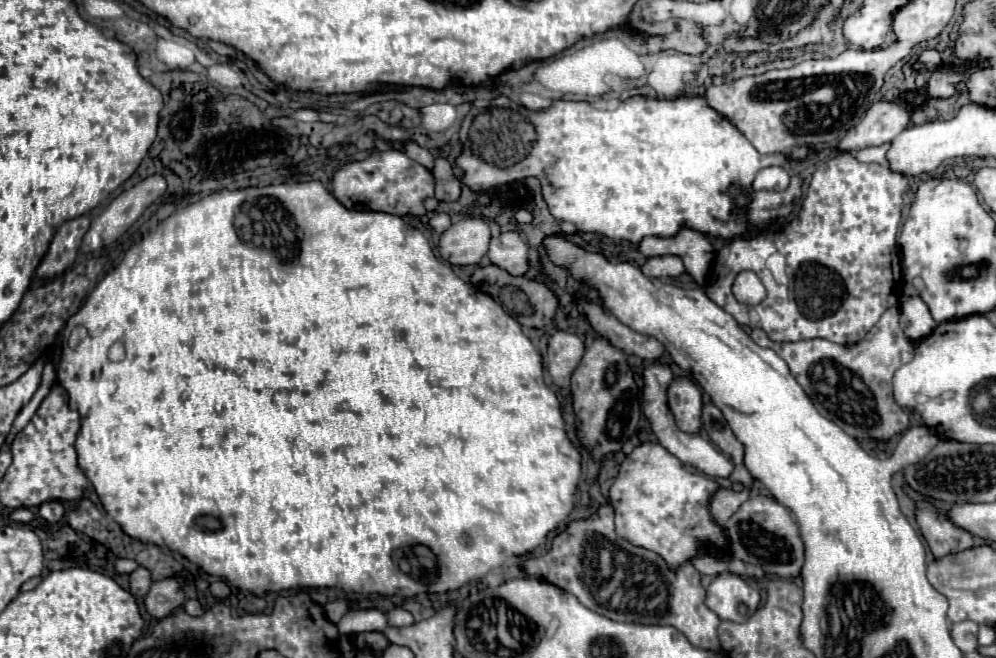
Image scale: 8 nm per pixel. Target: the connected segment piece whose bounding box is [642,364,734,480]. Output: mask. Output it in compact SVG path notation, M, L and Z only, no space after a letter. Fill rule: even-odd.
M652 364L644 370L644 390L642 390L642 400L644 400L644 414L650 420L650 426L656 434L656 438L660 440L660 444L674 454L682 464L692 466L694 470L698 470L704 476L716 478L716 480L728 480L730 474L734 472L734 462L730 462L730 458L726 454L722 454L712 442L700 438L700 436L692 436L692 434L684 434L682 430L678 430L674 416L670 414L668 408L668 398L666 398L666 390L670 386L670 382L674 380L674 374L670 370L670 366L666 364Z

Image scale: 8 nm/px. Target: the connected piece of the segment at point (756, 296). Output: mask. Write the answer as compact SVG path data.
M742 272L738 274L738 278L734 280L732 292L736 296L738 302L742 304L760 304L766 298L766 288L760 282L760 278L754 272Z

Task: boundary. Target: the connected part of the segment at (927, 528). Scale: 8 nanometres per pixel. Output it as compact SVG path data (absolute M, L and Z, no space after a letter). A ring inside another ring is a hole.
M926 502L916 506L916 522L918 522L918 526L922 526L922 536L926 538L928 546L936 558L940 558L948 552L958 552L958 550L974 546L972 534L956 528L950 520L940 518L936 514L936 510Z

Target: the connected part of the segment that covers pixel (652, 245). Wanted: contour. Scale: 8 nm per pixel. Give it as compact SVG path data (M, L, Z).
M682 228L674 238L648 236L640 242L638 250L648 258L650 256L666 256L666 254L674 254L674 256L682 258L686 272L700 286L704 286L710 262L714 258L714 248L712 248L710 240L704 234L690 230L690 228Z

